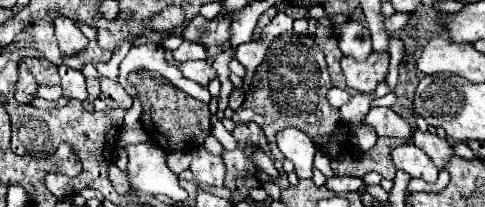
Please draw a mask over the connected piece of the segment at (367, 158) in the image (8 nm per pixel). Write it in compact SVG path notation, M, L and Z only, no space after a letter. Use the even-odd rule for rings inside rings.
M289 31L287 35L277 37L271 43L271 47L267 49L263 63L257 67L255 77L251 81L251 89L245 93L243 105L233 113L233 121L235 123L255 121L265 131L275 159L281 159L281 151L277 147L275 133L279 133L279 129L285 129L285 127L297 127L297 129L305 131L321 151L325 151L325 155L331 159L331 167L337 175L363 177L365 173L377 171L385 179L393 179L397 169L391 163L391 149L399 147L405 141L391 141L387 137L381 137L381 147L371 147L369 153L353 157L349 137L345 141L333 137L333 131L339 129L343 123L341 123L339 111L327 103L325 93L329 87L331 87L331 81L329 81L329 73L327 73L325 55L321 53L321 49L315 45L315 41L311 37L303 37L303 35Z

